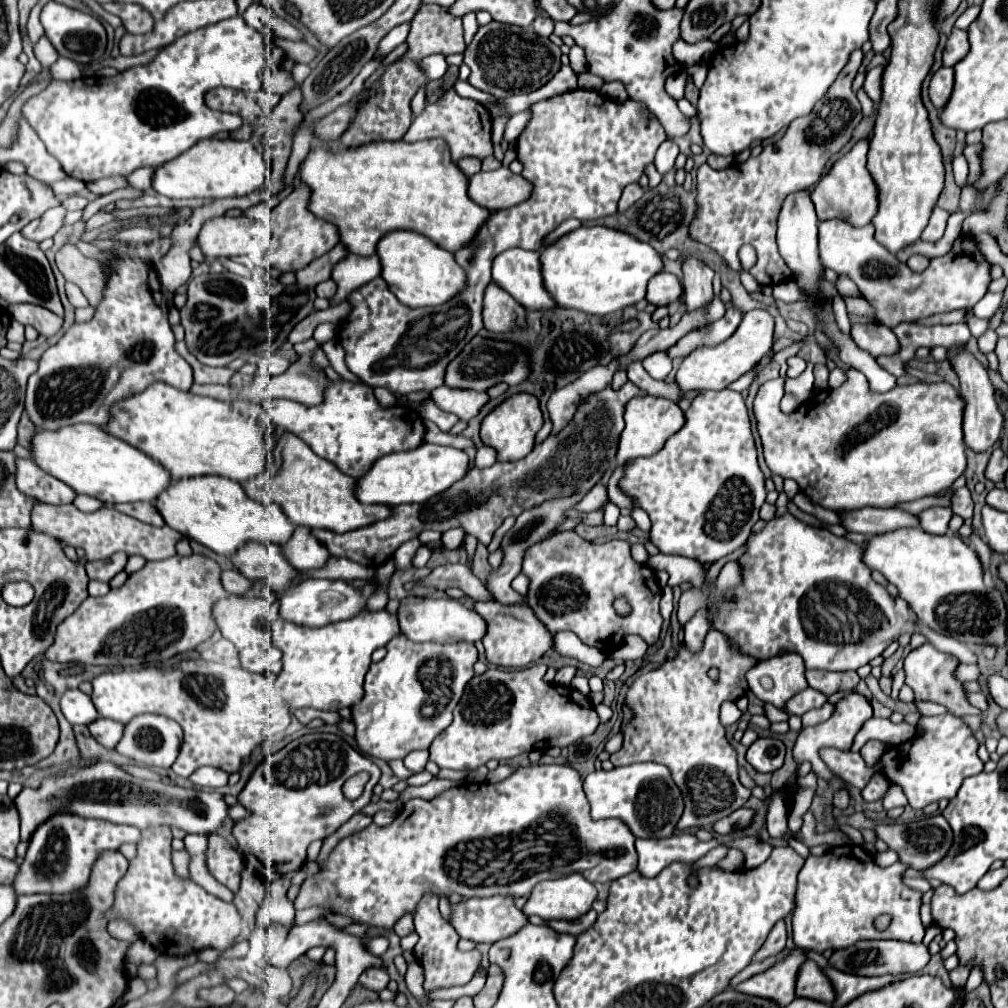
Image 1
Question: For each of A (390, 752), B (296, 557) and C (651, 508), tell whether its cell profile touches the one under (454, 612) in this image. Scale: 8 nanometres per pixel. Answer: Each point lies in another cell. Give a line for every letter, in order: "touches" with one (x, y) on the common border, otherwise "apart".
A: touches (433, 641)
B: apart
C: apart

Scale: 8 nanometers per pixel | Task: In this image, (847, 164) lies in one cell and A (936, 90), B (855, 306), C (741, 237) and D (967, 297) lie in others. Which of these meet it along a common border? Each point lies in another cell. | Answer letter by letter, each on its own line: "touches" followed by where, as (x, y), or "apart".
A: apart
B: apart
C: touches (817, 183)
D: touches (845, 221)

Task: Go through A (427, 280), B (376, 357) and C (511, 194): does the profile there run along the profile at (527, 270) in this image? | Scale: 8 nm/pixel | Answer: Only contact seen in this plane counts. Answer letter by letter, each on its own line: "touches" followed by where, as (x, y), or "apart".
A: apart
B: touches (507, 249)
C: apart

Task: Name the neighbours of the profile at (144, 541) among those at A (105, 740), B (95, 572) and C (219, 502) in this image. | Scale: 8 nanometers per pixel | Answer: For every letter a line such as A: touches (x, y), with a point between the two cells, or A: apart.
A: apart
B: touches (109, 557)
C: touches (175, 529)

